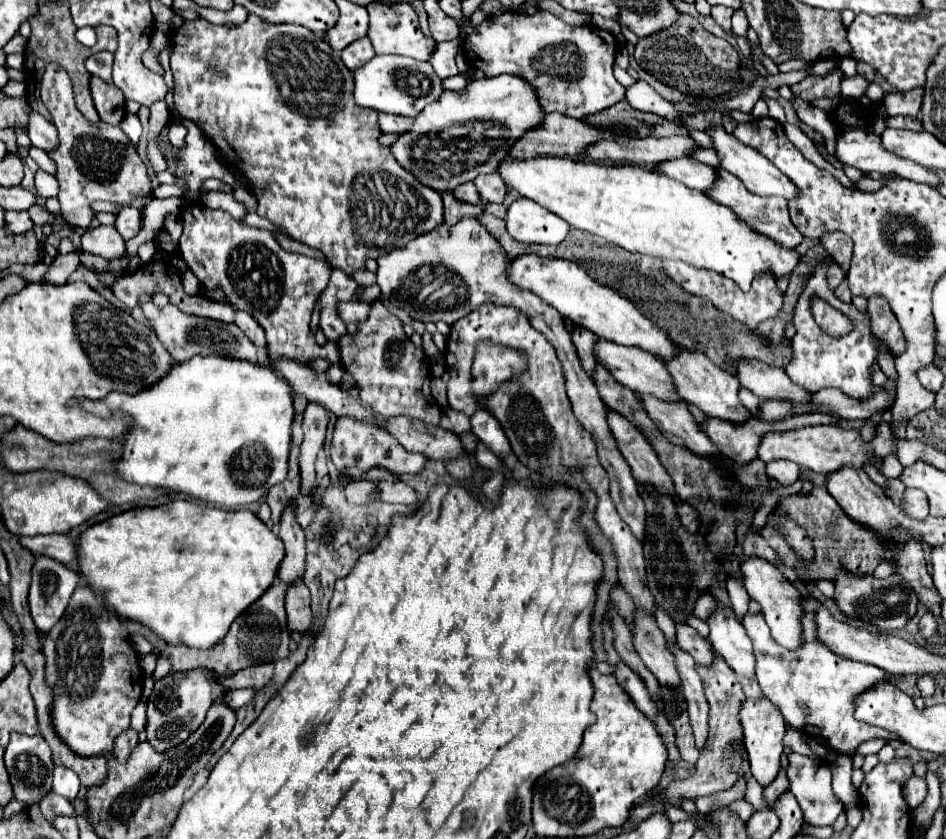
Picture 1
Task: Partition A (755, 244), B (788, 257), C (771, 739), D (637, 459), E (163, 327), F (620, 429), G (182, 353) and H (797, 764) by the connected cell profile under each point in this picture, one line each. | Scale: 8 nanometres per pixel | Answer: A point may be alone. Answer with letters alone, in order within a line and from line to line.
A B
C
D F
E G
H

